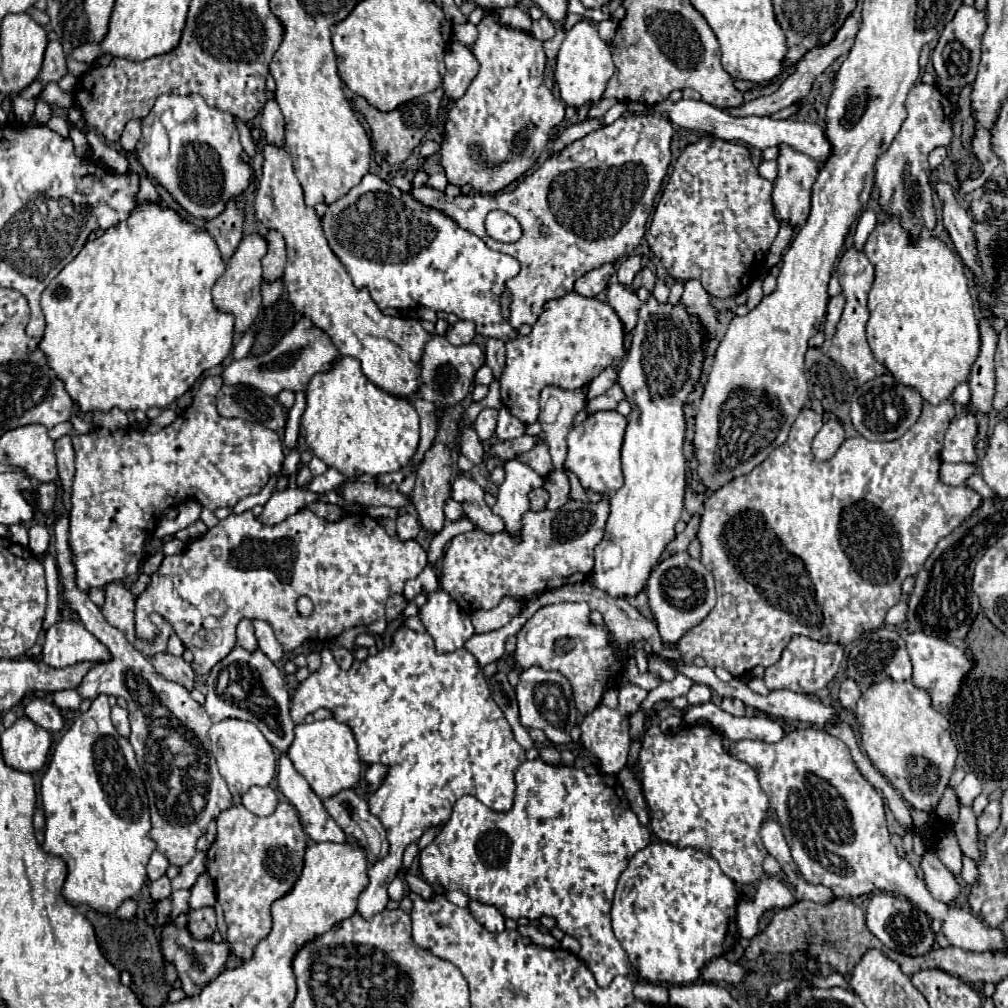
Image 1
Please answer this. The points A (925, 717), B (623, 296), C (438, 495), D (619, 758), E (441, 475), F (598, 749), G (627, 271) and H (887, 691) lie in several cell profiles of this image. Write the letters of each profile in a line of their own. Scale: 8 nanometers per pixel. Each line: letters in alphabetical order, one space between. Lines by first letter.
A H
B
C E
D F
G

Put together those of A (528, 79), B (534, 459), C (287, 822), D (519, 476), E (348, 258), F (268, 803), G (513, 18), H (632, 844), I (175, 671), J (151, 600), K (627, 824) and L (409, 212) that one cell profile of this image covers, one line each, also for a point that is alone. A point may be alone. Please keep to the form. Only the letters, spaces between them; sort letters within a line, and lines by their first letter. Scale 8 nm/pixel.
A
B
C
D
E L
F
G
H K
I
J

